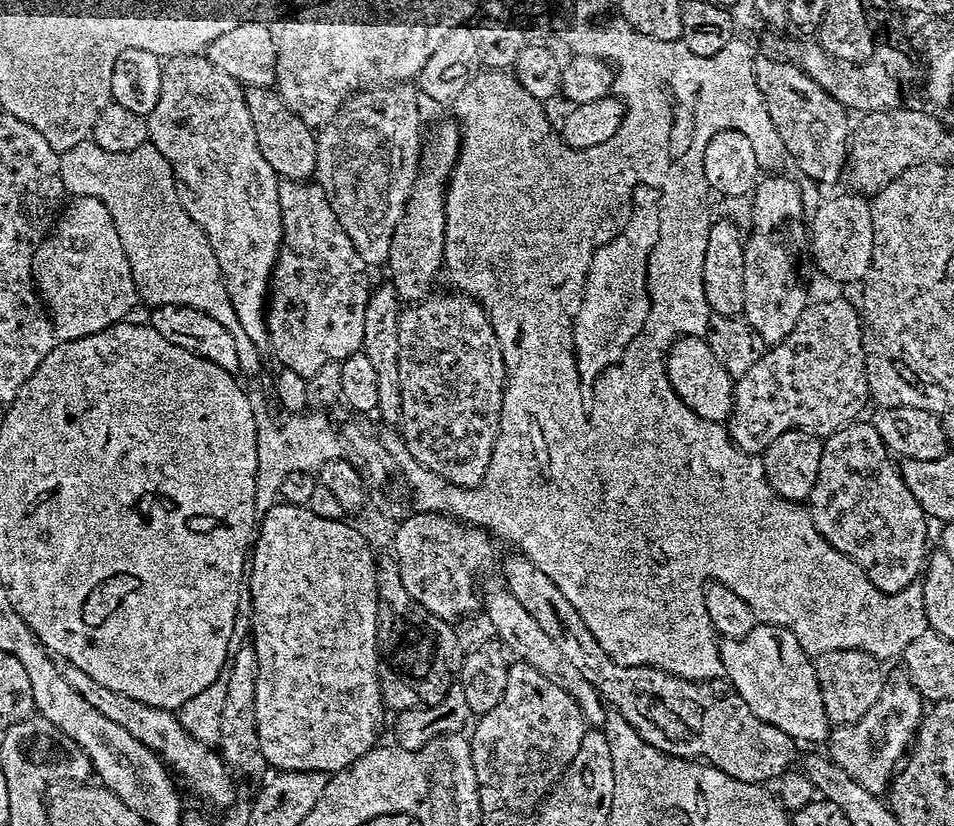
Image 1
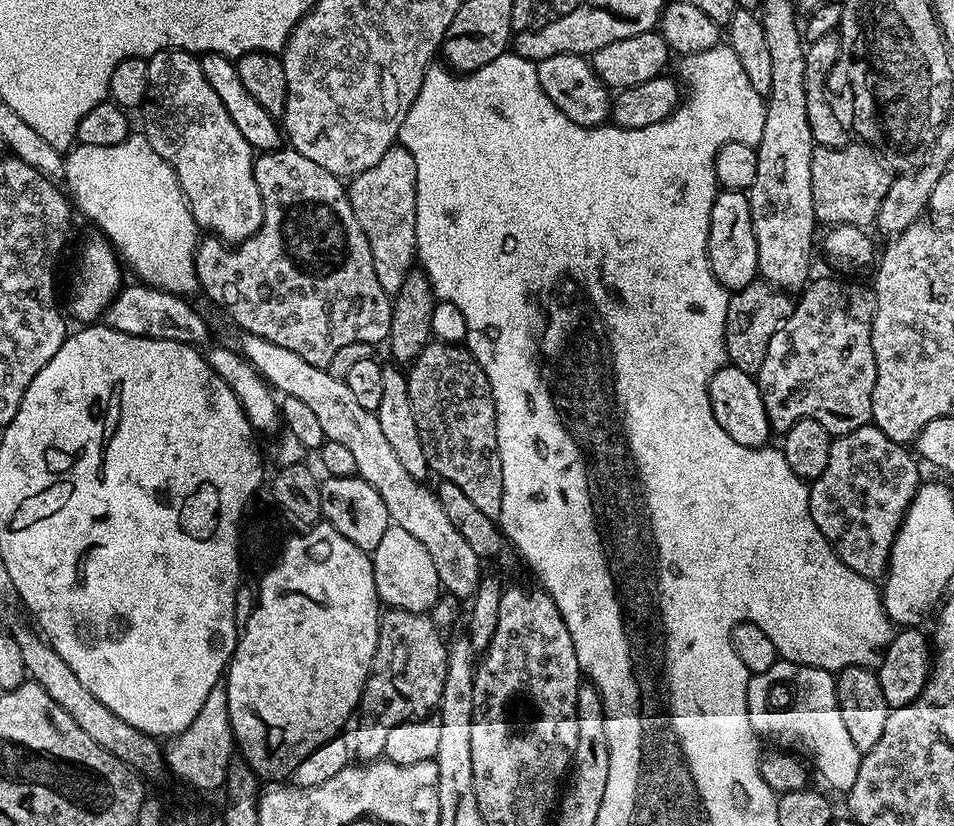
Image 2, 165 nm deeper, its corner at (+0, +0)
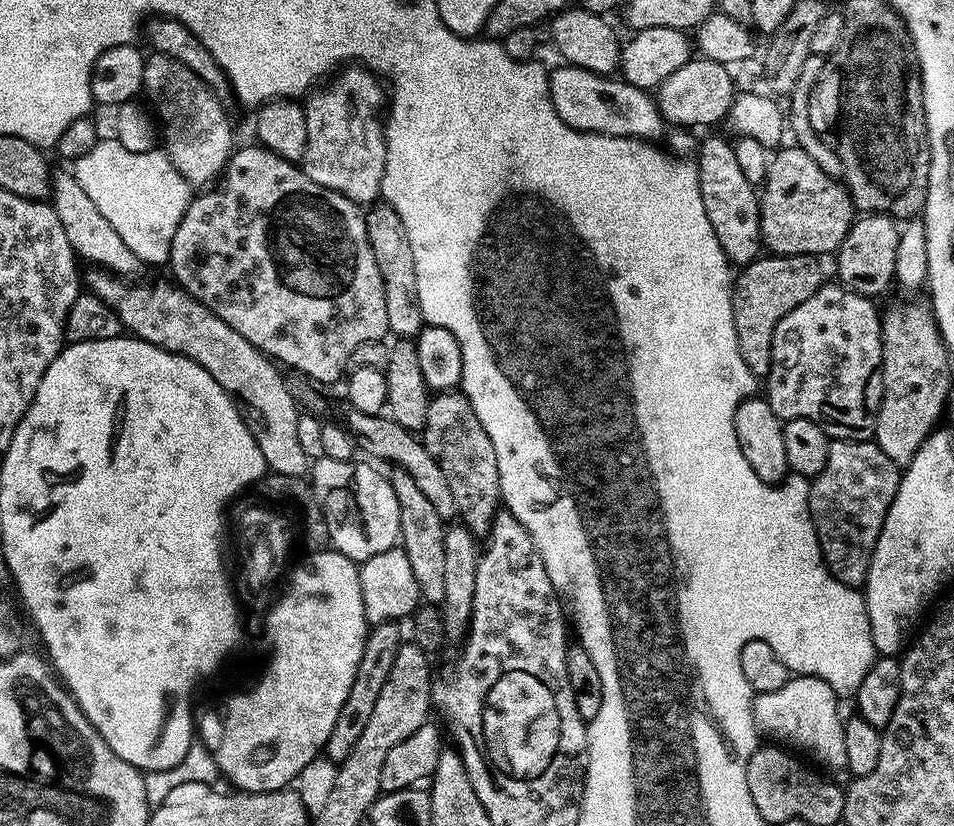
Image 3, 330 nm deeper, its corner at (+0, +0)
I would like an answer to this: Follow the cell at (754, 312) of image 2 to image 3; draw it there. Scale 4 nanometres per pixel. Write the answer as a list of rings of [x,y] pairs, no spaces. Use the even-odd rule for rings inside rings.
[[[764,254],[743,265],[744,272],[735,277],[732,289],[734,330],[738,338],[738,350],[758,378],[767,377],[772,365],[772,339],[774,330],[794,306],[806,302],[821,286],[821,261],[814,256],[777,256]]]

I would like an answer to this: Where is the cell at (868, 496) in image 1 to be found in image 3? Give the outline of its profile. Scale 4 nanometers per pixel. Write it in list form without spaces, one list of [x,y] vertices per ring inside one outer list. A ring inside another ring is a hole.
[[[832,440],[826,466],[811,481],[808,509],[824,555],[824,565],[838,582],[859,589],[867,581],[872,555],[886,514],[896,497],[901,465],[890,462],[874,442]]]

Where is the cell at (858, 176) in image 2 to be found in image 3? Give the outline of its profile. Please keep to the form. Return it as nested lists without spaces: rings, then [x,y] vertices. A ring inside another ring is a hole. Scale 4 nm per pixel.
[[[781,147],[769,159],[768,172],[758,196],[763,247],[777,256],[820,258],[823,252],[835,253],[854,223],[852,195],[837,177],[837,181],[832,177],[829,169],[814,162],[806,150],[791,147]]]

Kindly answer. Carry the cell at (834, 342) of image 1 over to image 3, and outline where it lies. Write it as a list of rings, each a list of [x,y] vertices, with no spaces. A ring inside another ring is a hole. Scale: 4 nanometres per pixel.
[[[824,282],[814,294],[810,294],[810,298],[806,298],[806,302],[794,306],[794,310],[790,310],[790,314],[786,314],[786,318],[782,318],[782,322],[778,322],[772,339],[772,365],[766,377],[766,383],[768,383],[766,399],[780,421],[787,422],[798,418],[812,420],[814,423],[820,424],[822,430],[832,440],[871,441],[875,437],[876,415],[880,409],[880,399],[884,397],[884,370],[882,367],[884,363],[884,330],[881,313],[879,311],[876,313],[876,308],[872,304],[875,303],[869,297],[852,292],[839,282],[833,282],[833,284]]]

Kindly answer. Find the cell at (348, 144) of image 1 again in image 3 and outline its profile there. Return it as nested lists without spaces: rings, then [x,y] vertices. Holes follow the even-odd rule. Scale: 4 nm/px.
[[[380,202],[367,209],[366,219],[370,250],[374,250],[374,262],[378,262],[378,270],[382,274],[384,283],[386,322],[389,333],[396,338],[415,338],[420,335],[420,330],[425,327],[425,323],[418,302],[418,278],[414,274],[414,250],[410,250],[410,238],[406,238],[402,218],[398,218],[394,209]]]

